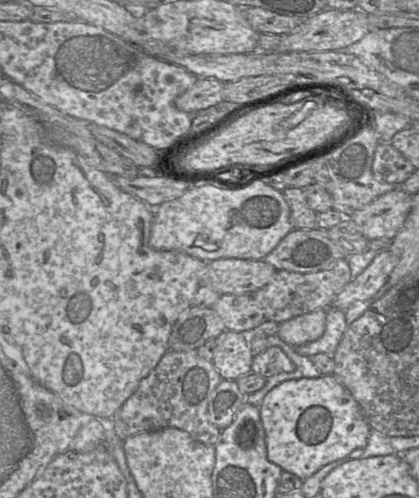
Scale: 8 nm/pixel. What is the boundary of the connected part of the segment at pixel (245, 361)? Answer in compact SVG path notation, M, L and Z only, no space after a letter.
M225 330L216 337L212 363L222 379L237 380L252 372L250 334Z

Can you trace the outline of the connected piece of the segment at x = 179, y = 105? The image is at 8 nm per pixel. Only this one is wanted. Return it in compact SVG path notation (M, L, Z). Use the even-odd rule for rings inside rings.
M198 78L187 91L176 97L174 104L177 109L196 113L223 101L225 83L214 78Z

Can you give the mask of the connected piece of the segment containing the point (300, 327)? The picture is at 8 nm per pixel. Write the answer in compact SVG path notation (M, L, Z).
M318 309L279 324L277 336L292 347L319 339L326 325L327 309Z

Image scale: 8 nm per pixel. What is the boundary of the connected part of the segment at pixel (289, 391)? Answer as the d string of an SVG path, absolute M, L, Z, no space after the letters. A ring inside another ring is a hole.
M333 374L284 381L265 395L259 409L268 460L301 480L307 479L326 464L364 448L371 430L358 403Z

